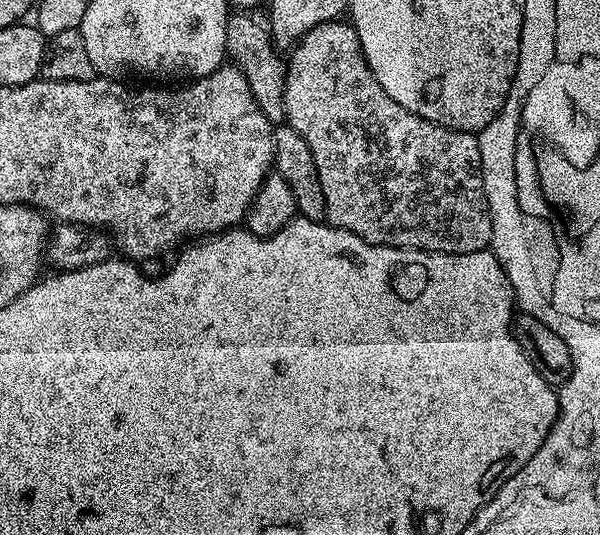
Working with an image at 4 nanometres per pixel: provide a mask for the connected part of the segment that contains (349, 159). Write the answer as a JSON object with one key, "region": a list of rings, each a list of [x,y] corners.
{"region":[[[342,19],[325,21],[312,27],[293,46],[286,66],[286,104],[285,120],[308,143],[308,151],[312,151],[312,159],[316,163],[316,175],[320,179],[320,187],[324,191],[326,204],[326,221],[337,229],[352,231],[352,235],[360,235],[370,245],[391,245],[397,249],[423,249],[429,253],[475,253],[481,249],[490,249],[493,239],[492,219],[482,182],[481,157],[478,139],[472,133],[457,133],[443,125],[432,123],[396,103],[380,83],[376,83],[376,75],[368,67],[362,54],[360,39],[356,35],[353,24]]]}

